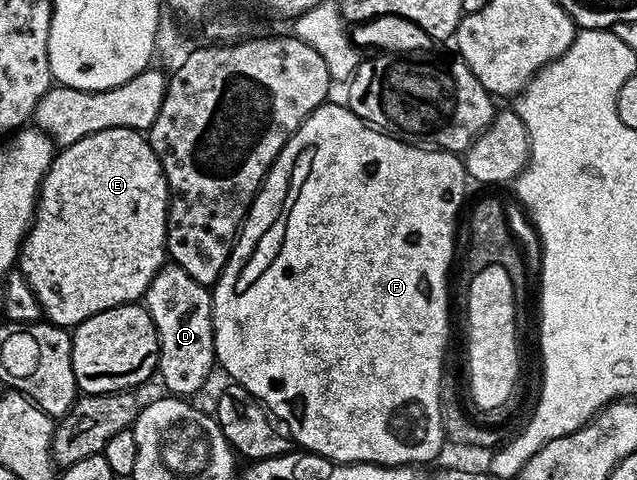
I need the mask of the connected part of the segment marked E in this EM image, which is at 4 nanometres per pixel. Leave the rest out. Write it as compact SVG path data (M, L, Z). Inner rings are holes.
M114 128L101 130L97 134L89 134L89 138L81 138L77 142L60 147L55 154L43 184L39 188L39 200L35 203L35 218L27 234L23 238L23 247L19 250L18 271L29 282L33 294L43 307L43 315L50 323L63 329L74 329L75 325L85 322L93 314L101 314L101 310L109 310L113 306L121 306L138 301L146 292L157 270L162 268L167 255L167 222L169 219L169 193L167 179L163 173L161 162L153 150L150 139L142 131L133 128Z

